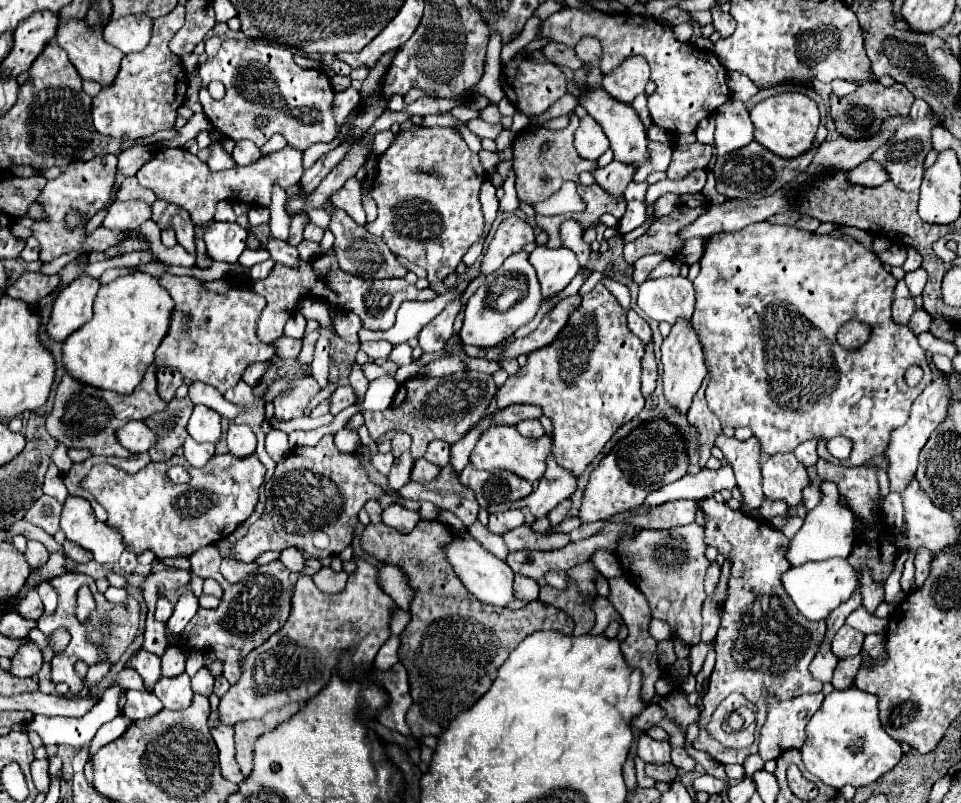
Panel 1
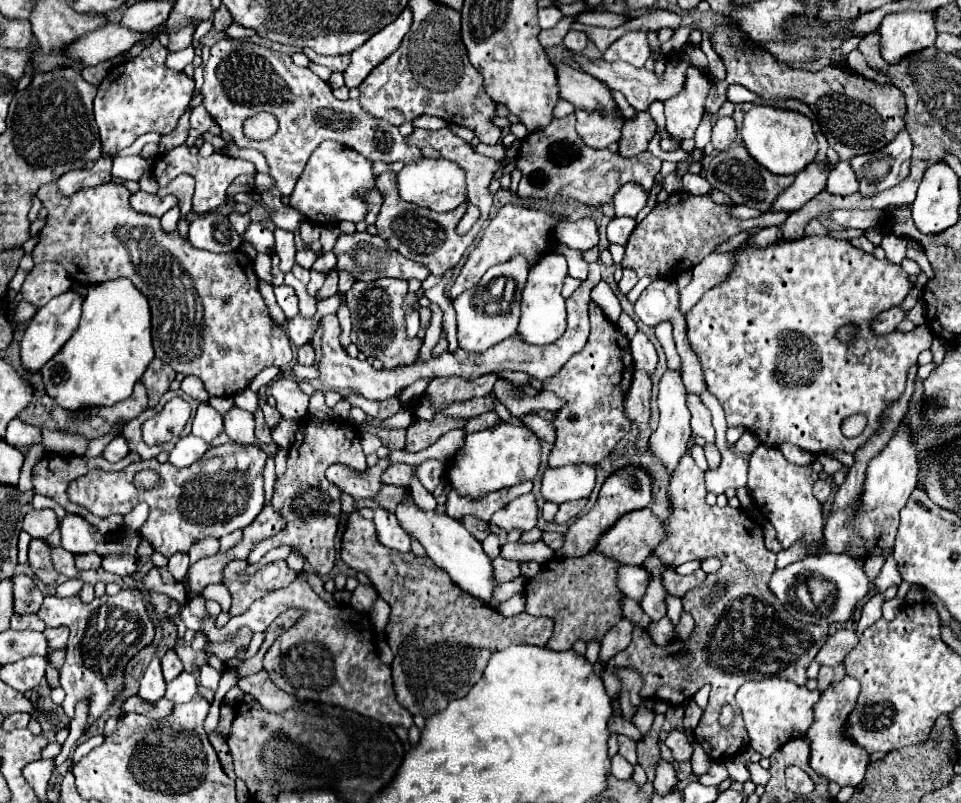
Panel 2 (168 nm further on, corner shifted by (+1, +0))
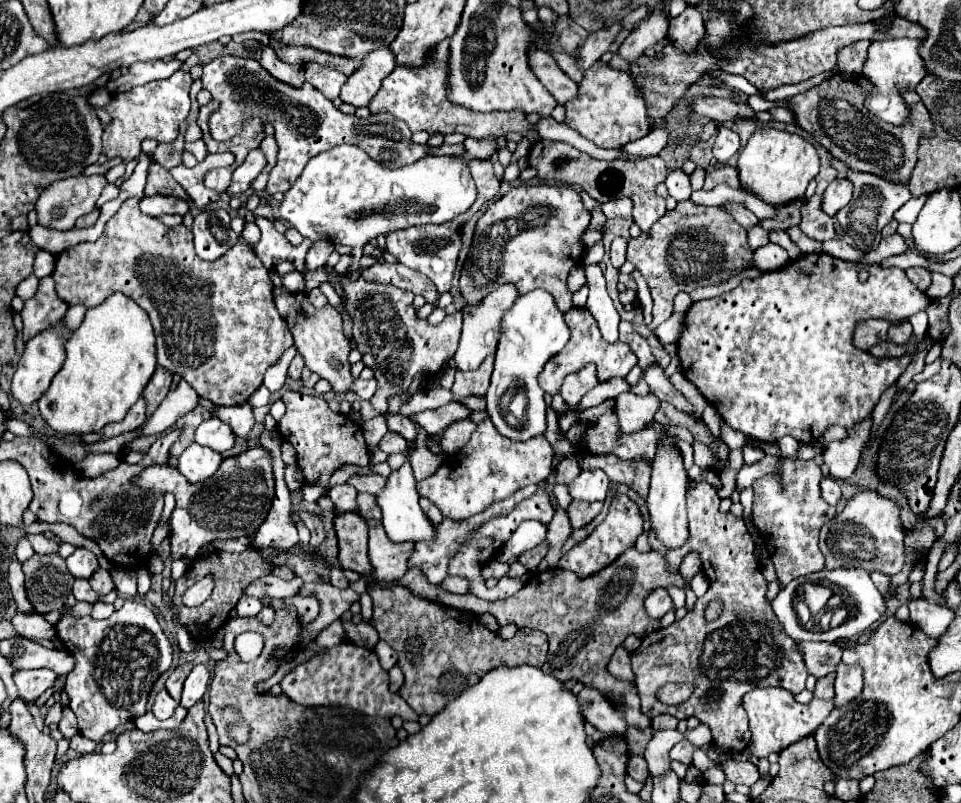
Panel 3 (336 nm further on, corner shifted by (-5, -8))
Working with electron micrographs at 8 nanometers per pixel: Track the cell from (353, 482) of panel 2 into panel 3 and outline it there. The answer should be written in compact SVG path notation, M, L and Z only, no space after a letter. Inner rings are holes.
M348 482L334 486L328 496L332 498L336 510L340 510L340 512L354 512L354 510L356 510L356 496L358 496L358 490L356 490L354 486L350 486Z

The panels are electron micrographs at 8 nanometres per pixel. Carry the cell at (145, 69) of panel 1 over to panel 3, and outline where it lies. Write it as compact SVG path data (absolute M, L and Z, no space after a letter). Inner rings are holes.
M174 72L166 80L148 82L144 86L134 86L128 92L114 94L110 104L104 110L110 114L110 124L102 134L102 152L108 160L122 158L124 162L140 156L140 144L146 138L154 138L158 142L174 142L180 126L186 124L190 112L190 86L192 76L188 72Z

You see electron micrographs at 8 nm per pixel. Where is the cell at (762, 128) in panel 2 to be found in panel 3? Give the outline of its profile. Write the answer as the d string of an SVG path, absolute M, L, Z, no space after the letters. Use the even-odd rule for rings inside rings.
M758 128L738 158L740 182L746 190L760 196L770 206L780 206L802 198L808 184L820 172L820 156L806 138L778 128Z

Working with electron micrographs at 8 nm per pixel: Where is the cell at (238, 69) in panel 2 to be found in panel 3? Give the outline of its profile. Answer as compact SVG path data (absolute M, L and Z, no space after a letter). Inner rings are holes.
M220 56L204 64L202 86L220 100L220 108L210 116L210 134L218 142L226 142L242 132L242 124L250 118L260 118L264 124L274 128L274 138L278 144L278 162L270 172L264 192L268 196L276 192L286 192L292 188L294 180L302 174L302 168L310 158L326 152L340 144L352 144L370 154L372 160L382 162L386 168L408 166L426 156L426 144L414 144L410 140L408 126L390 114L370 114L368 118L342 114L332 100L326 100L322 92L304 86L290 86L274 78L256 58L240 56Z

